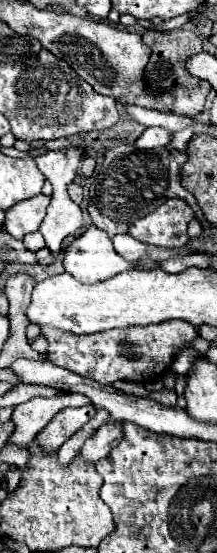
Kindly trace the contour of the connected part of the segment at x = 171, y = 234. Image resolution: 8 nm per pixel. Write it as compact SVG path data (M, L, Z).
M168 199L154 213L134 221L128 233L144 243L162 247L184 247L188 243L186 227L194 219L192 209L182 199Z

